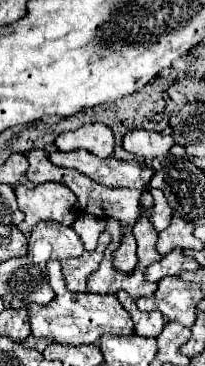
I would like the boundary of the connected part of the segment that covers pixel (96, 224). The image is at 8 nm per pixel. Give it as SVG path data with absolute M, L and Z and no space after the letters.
M79 215L79 219L73 223L73 229L83 241L85 251L95 251L99 235L105 231L105 219L95 219L93 215Z

